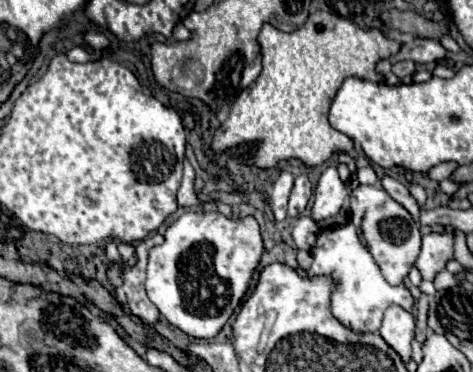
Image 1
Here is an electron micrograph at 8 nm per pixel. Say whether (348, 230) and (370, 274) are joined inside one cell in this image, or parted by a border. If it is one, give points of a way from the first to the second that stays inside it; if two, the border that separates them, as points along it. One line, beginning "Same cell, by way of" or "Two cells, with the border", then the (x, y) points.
Same cell, by way of (353, 252)

